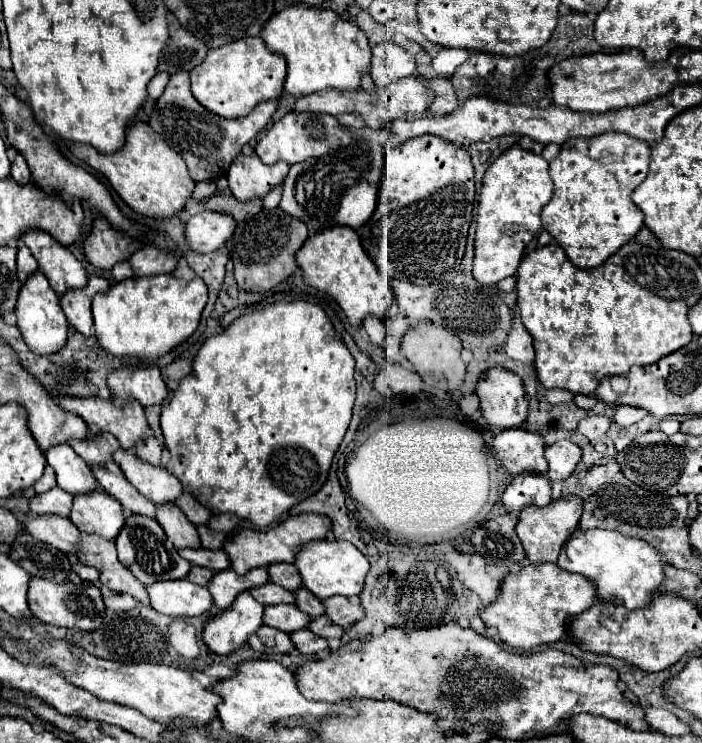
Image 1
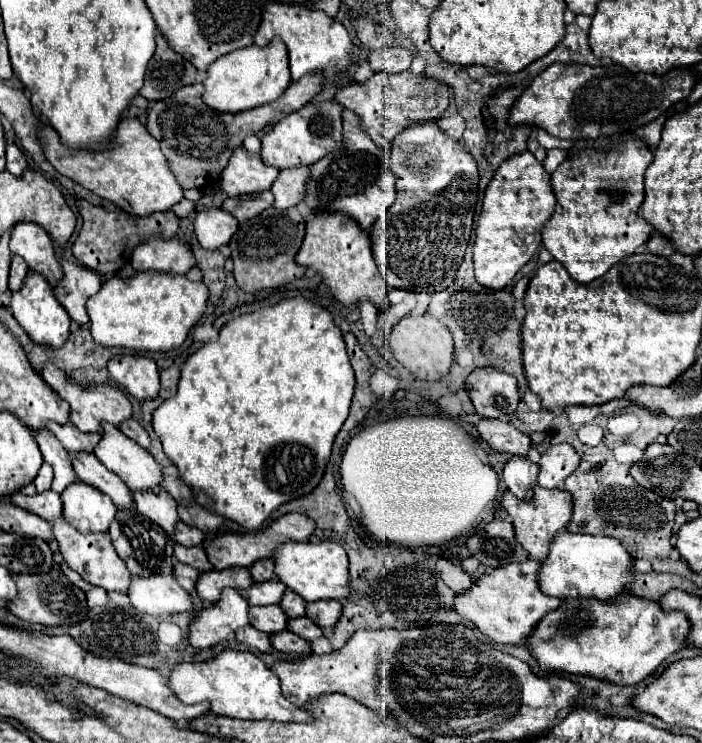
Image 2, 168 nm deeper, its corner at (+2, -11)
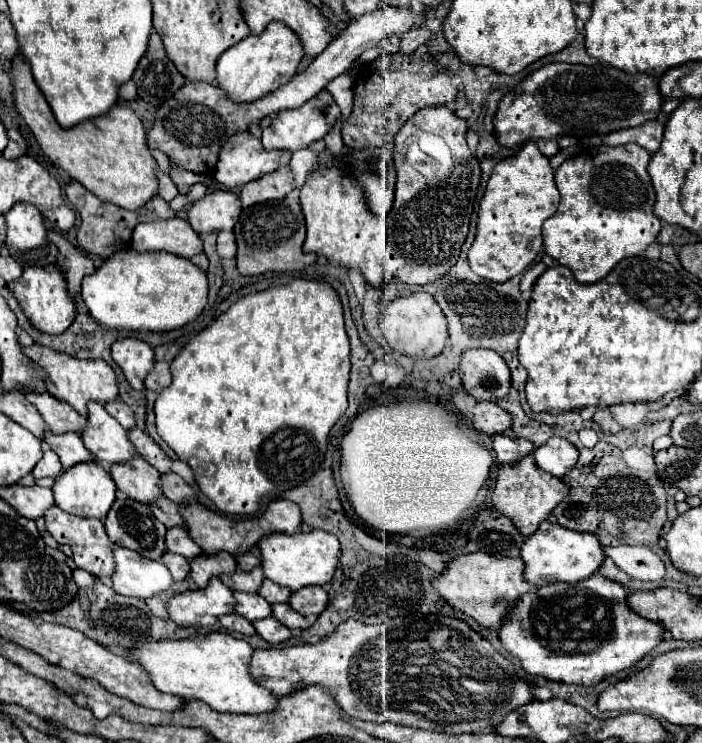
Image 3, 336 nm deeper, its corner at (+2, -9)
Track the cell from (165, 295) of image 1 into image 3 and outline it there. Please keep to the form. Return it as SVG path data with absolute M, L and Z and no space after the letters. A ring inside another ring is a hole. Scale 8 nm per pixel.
M132 248L120 250L114 258L82 280L82 300L90 316L104 330L170 332L196 320L206 306L206 274L190 260L174 254L138 254Z

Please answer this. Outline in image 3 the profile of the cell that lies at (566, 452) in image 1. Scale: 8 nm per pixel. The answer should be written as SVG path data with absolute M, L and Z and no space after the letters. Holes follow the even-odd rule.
M554 436L544 446L534 450L536 466L556 478L562 478L578 462L578 450L566 438Z

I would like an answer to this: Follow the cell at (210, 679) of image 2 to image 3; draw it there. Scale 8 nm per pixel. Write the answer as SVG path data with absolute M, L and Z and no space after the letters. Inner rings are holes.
M212 632L188 640L158 640L132 650L150 674L154 686L164 694L186 700L202 700L216 712L262 714L278 708L278 698L250 676L252 646L246 640Z

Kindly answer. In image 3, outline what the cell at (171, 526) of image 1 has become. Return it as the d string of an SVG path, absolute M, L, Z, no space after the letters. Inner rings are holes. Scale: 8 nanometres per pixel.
M138 456L138 462L118 464L110 468L110 476L116 482L116 486L128 494L128 498L142 502L146 506L152 506L158 502L158 498L164 496L160 486L160 474L150 466L144 458Z

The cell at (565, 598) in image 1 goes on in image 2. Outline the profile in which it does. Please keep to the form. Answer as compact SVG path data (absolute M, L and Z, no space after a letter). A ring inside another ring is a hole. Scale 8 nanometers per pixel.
M526 560L522 564L508 564L490 574L482 574L466 592L454 596L454 608L462 618L476 624L476 628L492 642L516 646L524 644L538 620L546 612L558 608L558 598L546 596L538 588L538 566L538 560Z

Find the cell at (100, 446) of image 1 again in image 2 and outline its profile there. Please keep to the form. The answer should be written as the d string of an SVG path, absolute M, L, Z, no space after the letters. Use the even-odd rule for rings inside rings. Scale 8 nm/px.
M66 422L66 424L50 424L48 430L54 432L54 436L62 442L62 446L68 452L92 452L94 446L98 444L98 440L102 438L100 434L78 432L78 428L74 428L70 422Z

